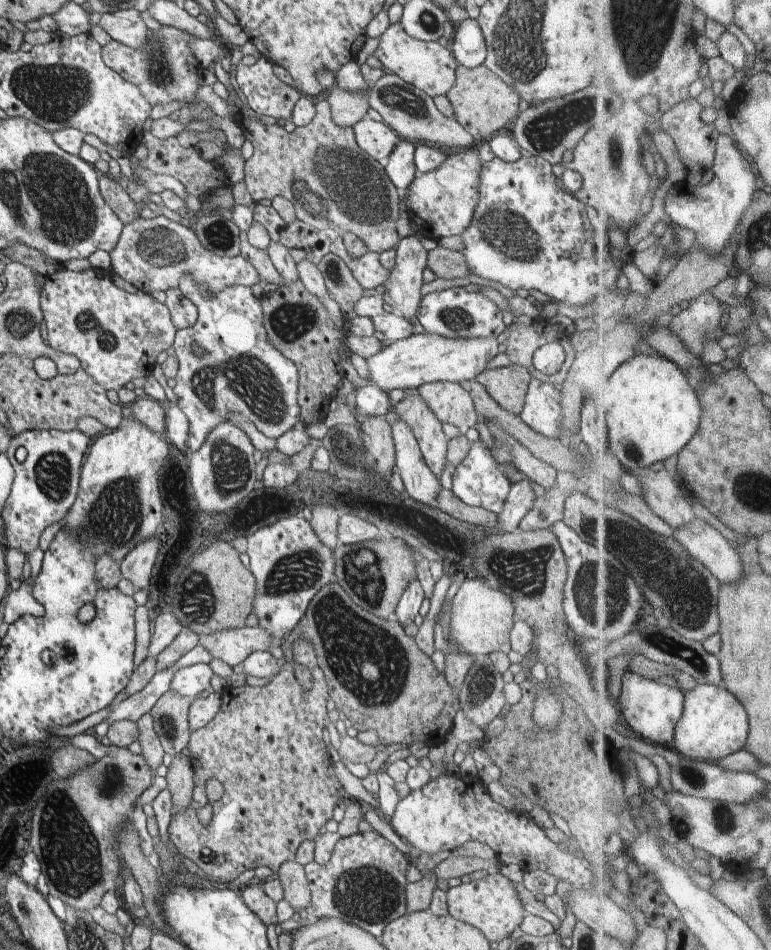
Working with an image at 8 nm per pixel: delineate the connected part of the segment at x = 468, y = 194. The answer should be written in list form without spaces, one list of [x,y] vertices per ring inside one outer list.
[[[478,149],[456,150],[449,153],[438,168],[416,175],[409,186],[408,210],[413,217],[412,222],[420,224],[425,235],[435,240],[453,234],[462,236],[462,232],[470,226],[480,200],[482,163]]]

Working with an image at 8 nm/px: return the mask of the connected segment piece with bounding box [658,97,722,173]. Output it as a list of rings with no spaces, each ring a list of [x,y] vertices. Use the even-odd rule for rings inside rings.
[[[691,97],[676,105],[658,120],[660,128],[668,134],[672,134],[672,138],[676,140],[682,162],[686,164],[686,168],[691,172],[704,173],[707,170],[712,170],[714,160],[716,160],[716,150],[718,150],[718,138],[722,135],[718,132],[716,124],[706,123],[702,120],[702,112],[705,109],[706,107],[698,102],[697,97]]]

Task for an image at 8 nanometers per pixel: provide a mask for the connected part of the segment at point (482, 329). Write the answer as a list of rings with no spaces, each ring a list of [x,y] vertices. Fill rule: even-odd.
[[[462,286],[424,295],[416,318],[425,332],[444,338],[498,338],[507,327],[502,319],[502,310],[490,298],[480,292],[468,292]]]

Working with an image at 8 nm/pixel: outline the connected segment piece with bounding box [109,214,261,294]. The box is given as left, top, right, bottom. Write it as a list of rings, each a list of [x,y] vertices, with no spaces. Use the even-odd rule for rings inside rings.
[[[162,214],[152,219],[138,217],[136,220],[125,224],[118,244],[109,251],[109,255],[111,258],[110,271],[118,274],[126,282],[130,282],[130,284],[136,286],[138,290],[144,291],[146,294],[152,294],[156,291],[166,292],[170,288],[176,290],[180,286],[180,278],[182,276],[192,276],[192,280],[198,284],[198,288],[200,288],[202,294],[218,294],[218,292],[222,292],[228,286],[244,285],[250,287],[252,284],[261,284],[256,268],[250,264],[250,261],[242,258],[241,254],[234,258],[212,254],[188,230],[188,223],[187,228],[184,228],[184,224],[180,226],[180,223],[174,222]]]

